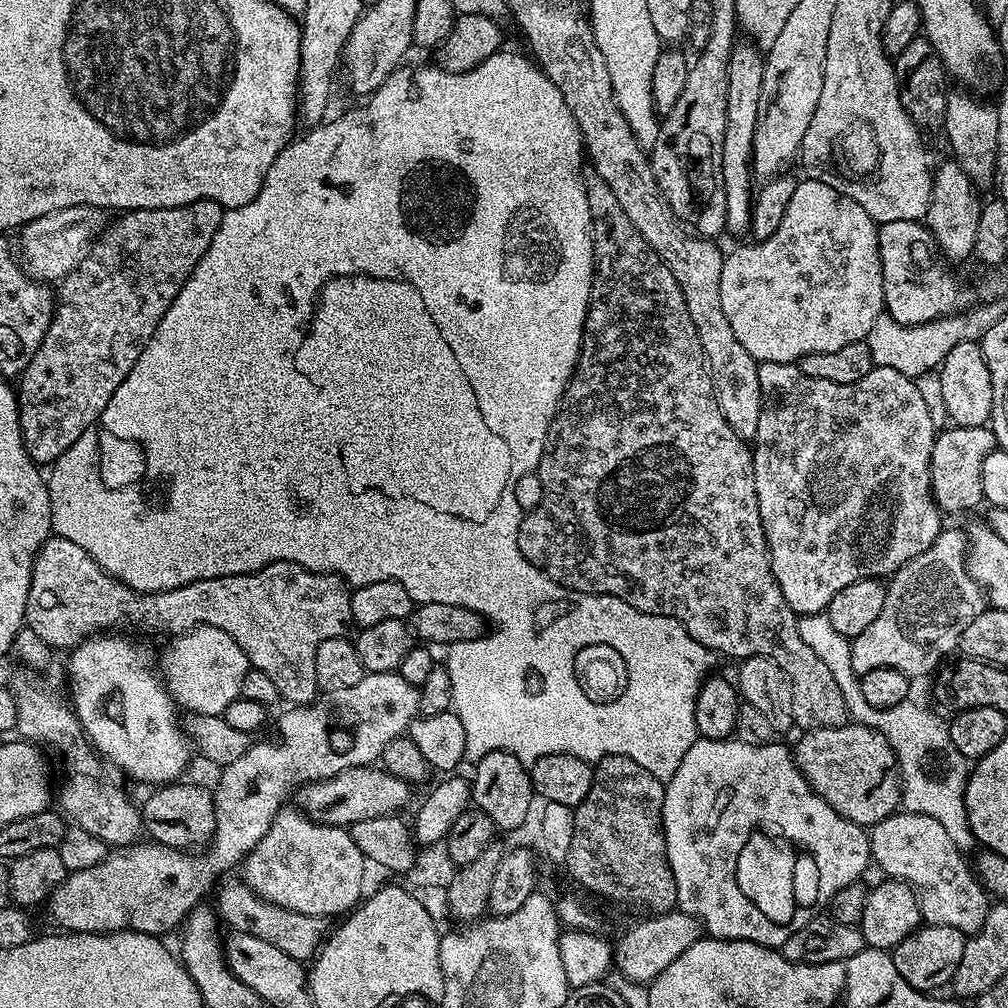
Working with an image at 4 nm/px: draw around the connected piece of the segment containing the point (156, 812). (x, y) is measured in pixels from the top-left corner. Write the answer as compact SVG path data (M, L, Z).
M173 782L157 787L142 804L142 828L157 844L168 848L196 850L207 845L216 832L216 801L200 784Z

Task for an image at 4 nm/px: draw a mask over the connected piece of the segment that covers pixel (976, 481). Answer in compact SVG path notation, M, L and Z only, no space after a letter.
M948 426L936 437L932 447L930 474L932 475L932 496L941 513L964 512L967 508L981 507L982 494L982 462L986 462L986 454L996 447L996 439L988 426Z

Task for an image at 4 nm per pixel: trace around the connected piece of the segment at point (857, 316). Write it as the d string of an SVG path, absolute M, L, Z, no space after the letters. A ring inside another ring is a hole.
M801 179L778 230L770 238L747 242L725 255L722 314L726 314L726 322L730 322L738 342L758 362L791 364L806 354L822 354L850 346L850 342L867 341L870 326L885 311L879 233L876 221L858 206L855 198L846 198L846 194L821 180Z

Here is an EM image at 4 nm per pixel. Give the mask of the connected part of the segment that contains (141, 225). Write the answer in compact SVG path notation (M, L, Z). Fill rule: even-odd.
M199 200L193 204L178 206L177 208L135 208L132 212L117 215L115 217L117 220L113 224L111 221L105 227L104 233L101 234L99 240L95 241L92 247L89 248L88 254L80 263L80 266L74 269L69 276L65 276L63 280L59 281L58 291L54 296L52 321L34 354L34 358L30 358L30 362L19 377L16 393L16 405L20 411L20 433L30 458L37 466L55 464L59 456L66 454L66 450L70 450L70 446L74 446L74 442L78 442L78 438L82 438L82 434L86 434L86 430L96 427L102 410L106 410L106 402L110 402L110 398L114 398L114 390L118 390L118 386L122 386L126 374L130 374L134 362L138 362L142 350L146 350L146 346L154 338L154 330L158 330L158 322L162 322L166 310L170 310L178 290L182 290L186 278L190 278L190 274L196 263L202 258L202 254L206 254L218 226L222 222L224 213L225 209L221 208L218 202Z

